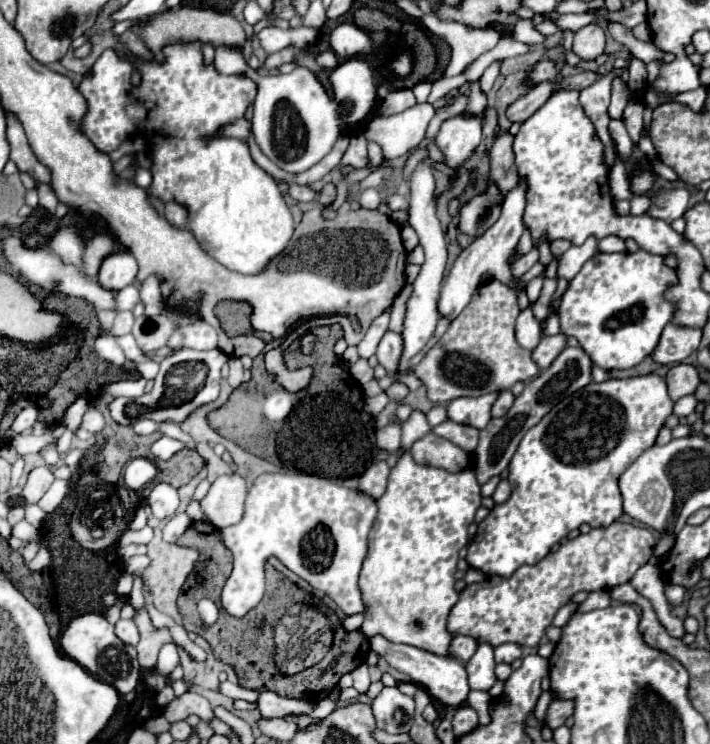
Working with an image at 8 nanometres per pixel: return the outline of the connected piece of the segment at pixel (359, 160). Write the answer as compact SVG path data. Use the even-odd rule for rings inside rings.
M356 134L350 138L350 146L346 148L340 166L354 166L354 168L366 168L366 138L364 134Z

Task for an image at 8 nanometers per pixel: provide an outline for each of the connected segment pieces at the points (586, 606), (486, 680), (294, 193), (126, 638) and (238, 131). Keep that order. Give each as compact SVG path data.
M600 590L600 592L590 592L590 596L578 604L576 612L592 612L592 610L598 610L598 608L608 608L610 606L610 594L606 590Z
M480 644L476 654L466 662L468 672L468 684L472 690L488 690L494 682L494 648L490 644Z
M292 184L288 188L290 196L296 200L296 202L314 202L318 198L318 192L312 190L310 186L298 186L298 184Z
M118 620L116 622L116 636L124 642L124 644L138 644L138 628L134 624L134 620Z
M240 118L236 124L230 124L222 130L222 136L234 136L234 138L242 138L246 140L250 136L250 120Z

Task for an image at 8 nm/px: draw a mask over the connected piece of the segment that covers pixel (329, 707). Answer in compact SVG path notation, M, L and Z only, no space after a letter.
M325 698L318 702L317 707L314 712L309 713L308 715L312 718L324 719L330 713L332 713L337 708L337 703L332 701L330 698Z

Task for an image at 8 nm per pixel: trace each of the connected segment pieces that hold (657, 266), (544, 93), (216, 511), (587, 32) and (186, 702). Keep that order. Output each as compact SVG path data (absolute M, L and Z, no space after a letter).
M646 250L634 254L596 252L560 298L560 332L574 336L596 366L630 370L652 354L664 326L672 320L676 304L666 298L666 290L676 282L676 270L664 264L664 256Z
M544 82L544 84L538 84L536 88L532 88L528 94L520 96L516 102L512 102L508 106L508 110L506 110L508 120L510 122L522 122L528 116L532 116L546 102L546 98L550 96L552 90L554 90L554 84Z
M238 474L218 476L212 482L208 494L202 498L200 506L216 528L224 528L240 522L244 514L246 492L248 486L242 476Z
M588 24L574 34L572 50L582 60L594 60L604 52L604 46L606 46L606 34L598 24Z
M184 692L180 696L176 696L176 700L172 700L168 704L168 708L164 710L164 716L168 722L178 722L178 720L186 720L190 714L200 716L202 722L212 722L214 720L214 712L212 706L208 704L206 698L202 698L196 692Z

